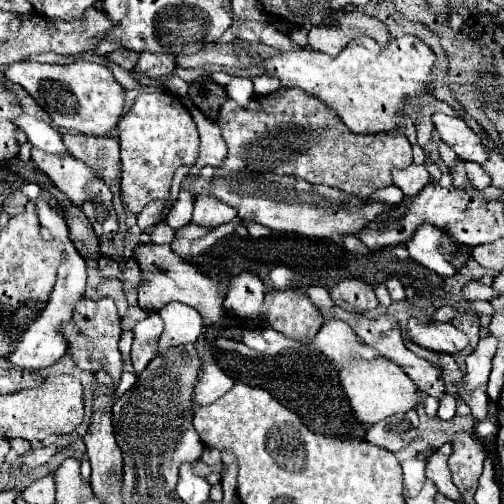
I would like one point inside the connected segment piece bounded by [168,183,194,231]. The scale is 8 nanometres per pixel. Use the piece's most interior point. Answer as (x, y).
(181, 211)

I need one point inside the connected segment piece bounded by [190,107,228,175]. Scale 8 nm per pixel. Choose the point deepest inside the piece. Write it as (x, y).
(213, 150)

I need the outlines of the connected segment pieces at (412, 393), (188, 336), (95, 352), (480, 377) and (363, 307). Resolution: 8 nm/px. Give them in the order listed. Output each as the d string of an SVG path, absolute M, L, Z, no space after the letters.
M380 357L372 361L354 361L340 369L340 385L350 401L352 415L362 425L378 423L394 413L406 413L420 403L418 389L410 377L390 359Z
M178 301L168 303L160 311L160 317L164 321L164 331L158 341L158 353L164 353L174 346L195 343L203 332L200 315Z
M110 297L98 301L90 301L90 299L78 301L72 321L62 329L68 339L68 353L72 355L74 363L90 373L98 373L104 369L112 377L112 391L114 391L122 375L122 355L118 349L122 329L120 329L120 317L114 301Z
M494 335L480 339L478 347L474 349L472 355L466 357L466 379L468 379L468 389L478 389L484 387L490 375L490 363L496 353L498 339Z
M344 279L344 281L336 283L330 289L330 297L338 307L342 307L346 311L364 313L364 311L378 307L372 285L364 283L362 279Z

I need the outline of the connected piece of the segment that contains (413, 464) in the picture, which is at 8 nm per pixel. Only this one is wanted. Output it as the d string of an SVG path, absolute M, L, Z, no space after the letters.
M408 459L402 461L402 471L404 471L404 487L408 491L408 497L416 497L426 481L426 459Z

